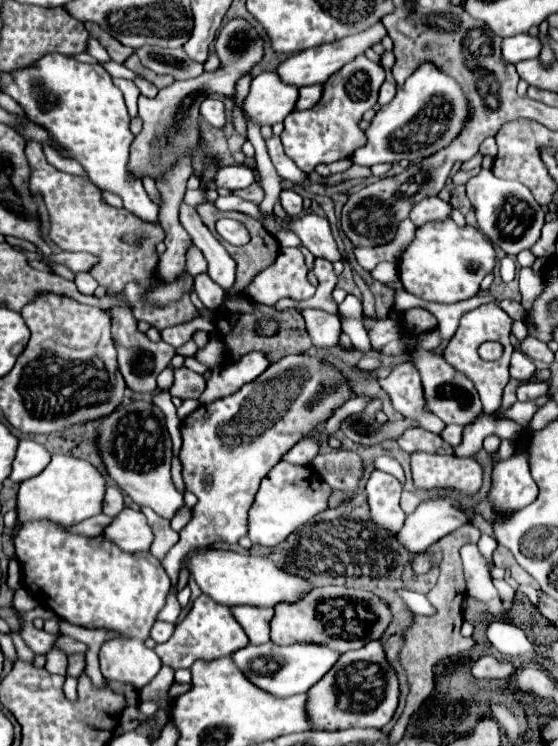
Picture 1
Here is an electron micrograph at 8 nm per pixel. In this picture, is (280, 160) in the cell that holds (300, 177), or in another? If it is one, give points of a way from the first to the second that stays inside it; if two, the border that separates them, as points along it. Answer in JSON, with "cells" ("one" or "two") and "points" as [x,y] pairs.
{"cells":"one","points":[[290,170]]}

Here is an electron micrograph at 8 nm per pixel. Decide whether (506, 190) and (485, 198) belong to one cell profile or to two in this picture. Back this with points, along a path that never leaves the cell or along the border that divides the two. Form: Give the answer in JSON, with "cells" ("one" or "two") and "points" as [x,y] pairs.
{"cells":"one","points":[[496,190]]}

